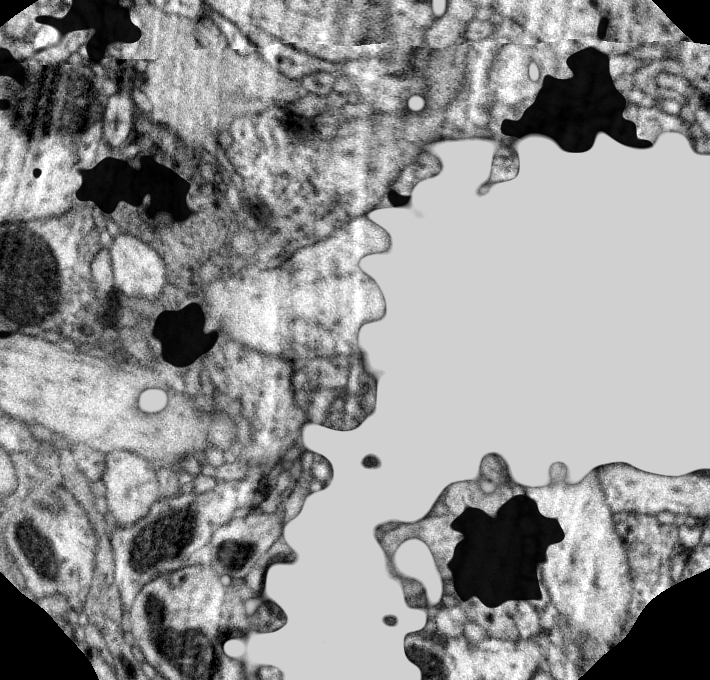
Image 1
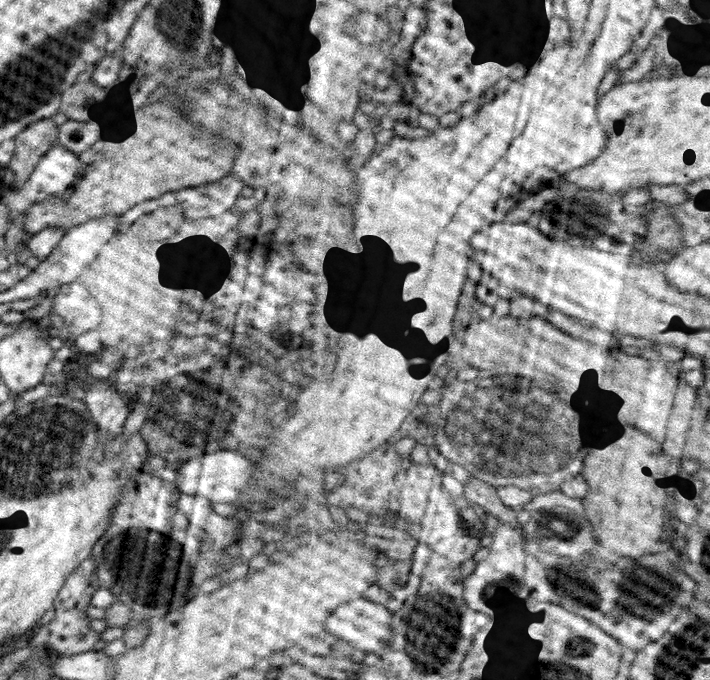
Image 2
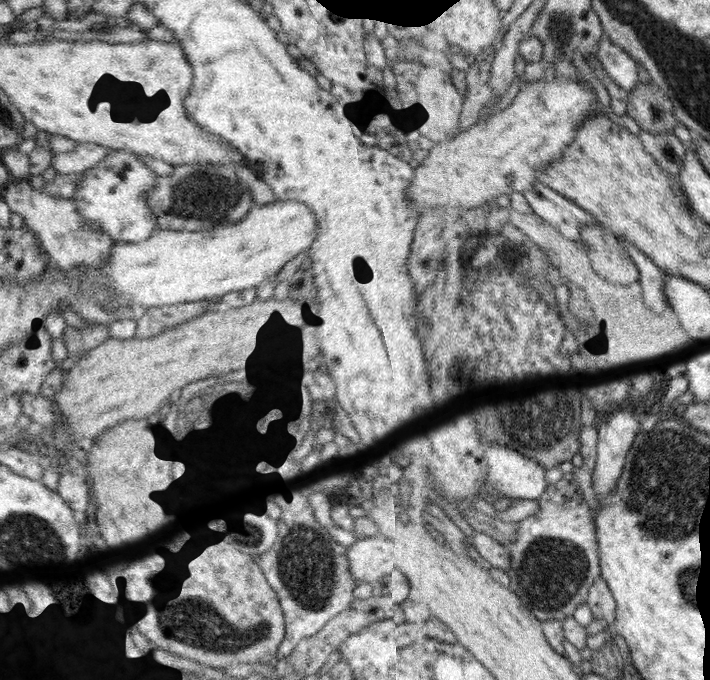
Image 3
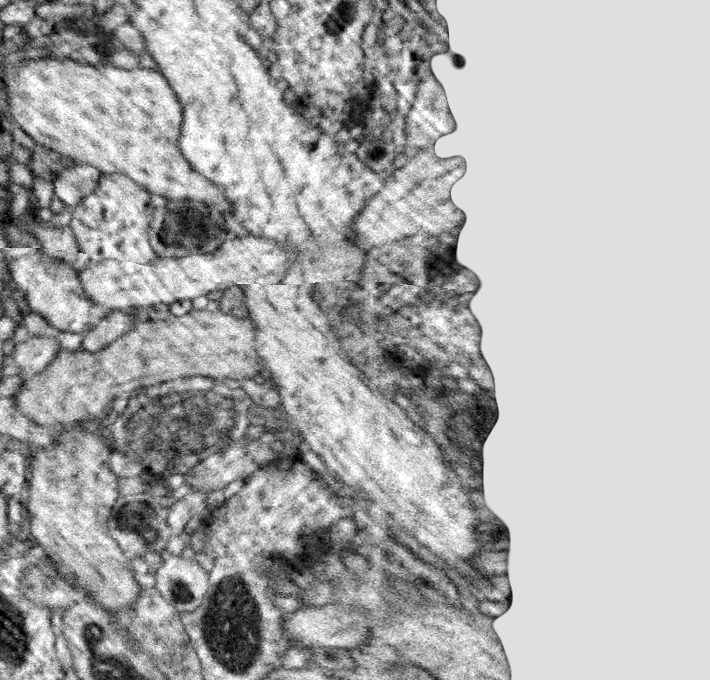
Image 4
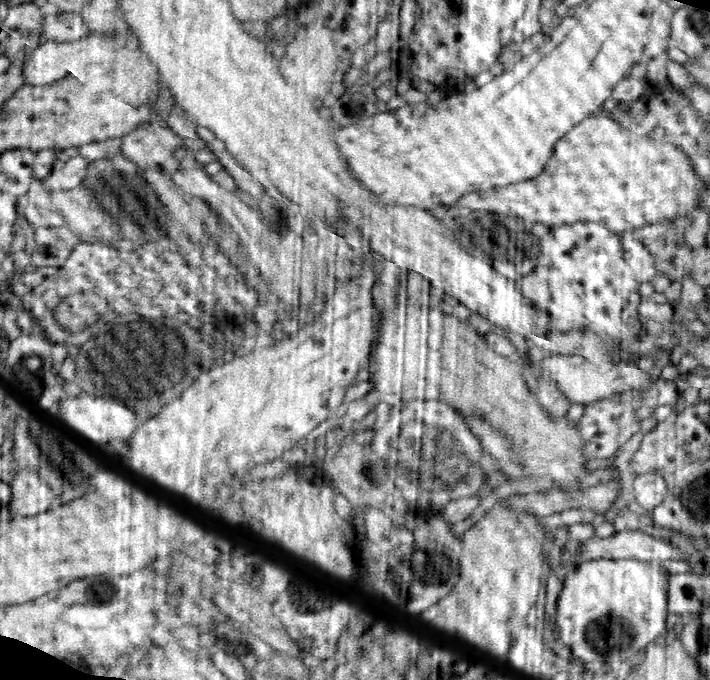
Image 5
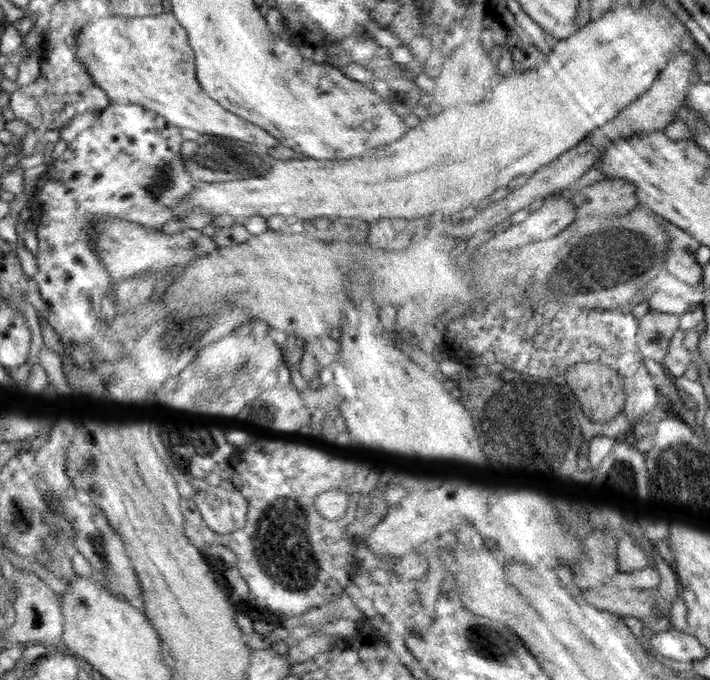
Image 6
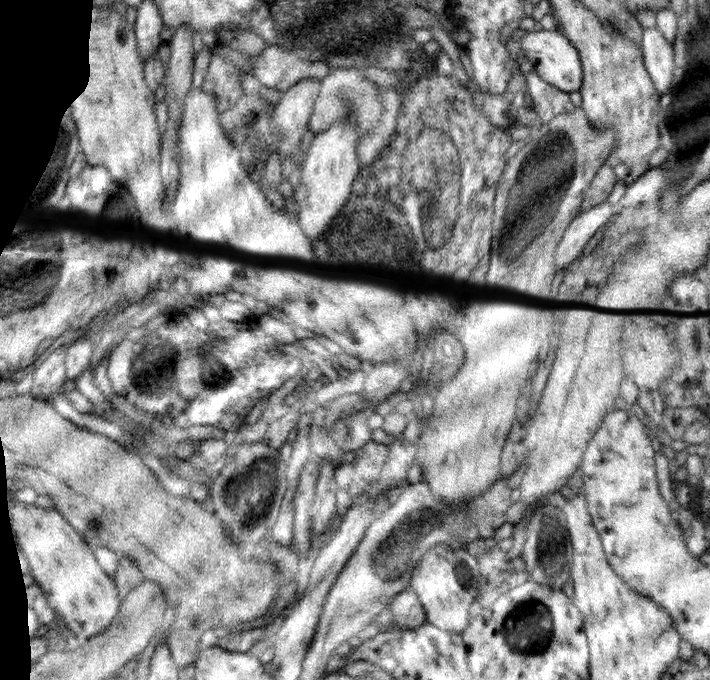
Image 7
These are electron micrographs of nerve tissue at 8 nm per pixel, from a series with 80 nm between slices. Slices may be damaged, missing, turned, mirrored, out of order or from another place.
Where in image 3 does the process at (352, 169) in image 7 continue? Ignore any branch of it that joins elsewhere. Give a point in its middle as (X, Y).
(507, 474)

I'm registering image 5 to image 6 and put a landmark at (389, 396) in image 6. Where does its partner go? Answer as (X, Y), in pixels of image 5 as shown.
(280, 394)

